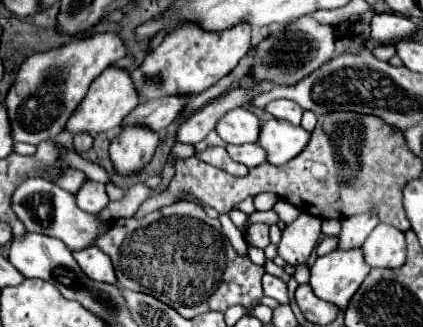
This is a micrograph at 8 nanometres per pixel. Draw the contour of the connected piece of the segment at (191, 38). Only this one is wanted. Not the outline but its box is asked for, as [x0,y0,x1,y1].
[131,22,251,100]

